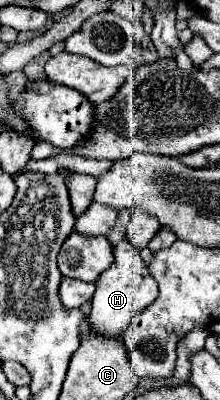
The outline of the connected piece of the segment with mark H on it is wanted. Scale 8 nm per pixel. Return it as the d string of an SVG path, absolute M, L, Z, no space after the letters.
M123 237L123 241L113 249L113 255L115 255L113 265L107 271L103 271L101 277L97 279L97 291L93 295L93 309L89 321L95 331L105 333L109 337L119 337L127 329L131 319L155 301L157 285L155 279L149 275L147 265L139 255L139 249L131 245L127 237Z

